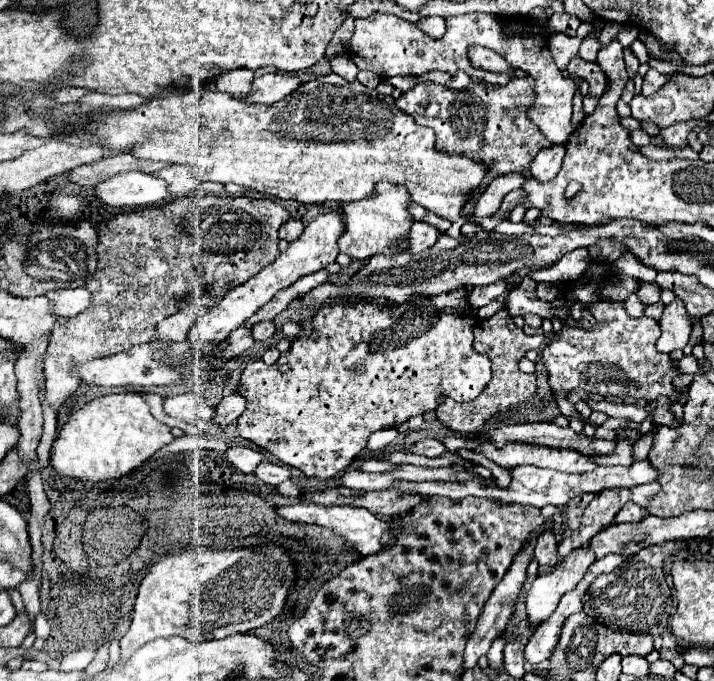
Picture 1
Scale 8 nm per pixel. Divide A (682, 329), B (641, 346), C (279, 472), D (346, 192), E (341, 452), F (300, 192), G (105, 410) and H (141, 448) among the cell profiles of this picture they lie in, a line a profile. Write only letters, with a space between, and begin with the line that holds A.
A
B
C
D F
E
G H

